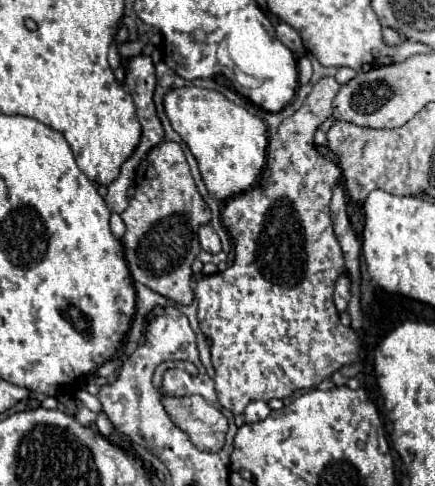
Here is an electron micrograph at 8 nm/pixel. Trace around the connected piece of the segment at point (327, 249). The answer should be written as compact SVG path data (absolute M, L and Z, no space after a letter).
M334 77L320 79L308 93L304 105L280 123L268 143L268 183L258 189L248 189L224 203L222 225L228 229L236 249L232 267L196 281L198 323L210 341L218 401L234 415L242 413L250 401L284 399L298 389L312 389L360 357L362 341L354 329L340 323L332 301L334 283L346 271L330 219L330 197L342 171L314 147L314 133L322 121L332 115L332 99L338 89L340 85Z

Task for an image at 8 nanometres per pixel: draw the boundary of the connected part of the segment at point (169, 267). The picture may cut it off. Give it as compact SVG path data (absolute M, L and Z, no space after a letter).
M158 143L150 149L144 163L144 171L136 171L136 195L130 199L130 207L120 215L126 223L122 245L128 269L134 281L178 305L190 305L194 299L190 289L190 265L200 253L198 227L210 223L210 209L194 185L186 157L178 143Z

